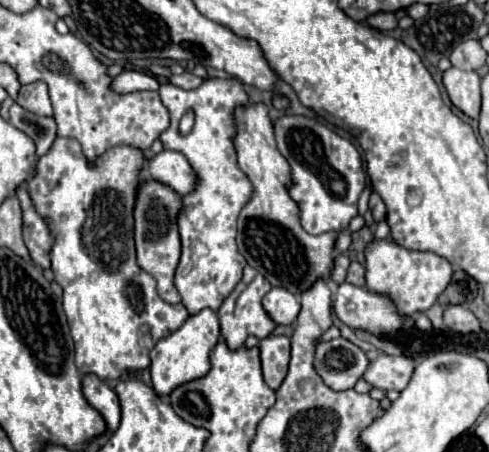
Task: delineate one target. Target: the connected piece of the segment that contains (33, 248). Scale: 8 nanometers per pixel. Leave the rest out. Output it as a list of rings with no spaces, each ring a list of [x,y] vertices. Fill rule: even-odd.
[[[25,187],[17,189],[17,197],[19,197],[21,207],[23,207],[23,239],[25,239],[25,245],[31,253],[31,259],[39,267],[45,269],[51,263],[49,251],[53,247],[53,233],[49,231],[49,223],[45,223],[45,219],[41,219],[41,215],[37,215]]]

